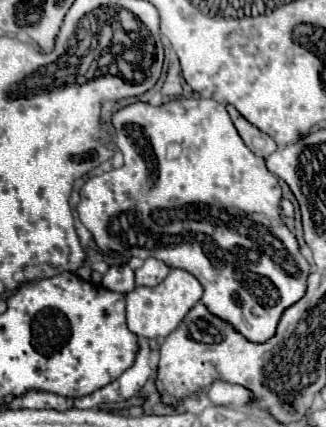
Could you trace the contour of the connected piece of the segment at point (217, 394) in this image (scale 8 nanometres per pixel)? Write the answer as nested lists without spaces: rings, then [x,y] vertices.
[[[214,380],[206,388],[206,396],[212,400],[212,404],[224,404],[224,406],[234,406],[234,408],[248,406],[254,398],[248,388],[230,384],[226,380]]]

